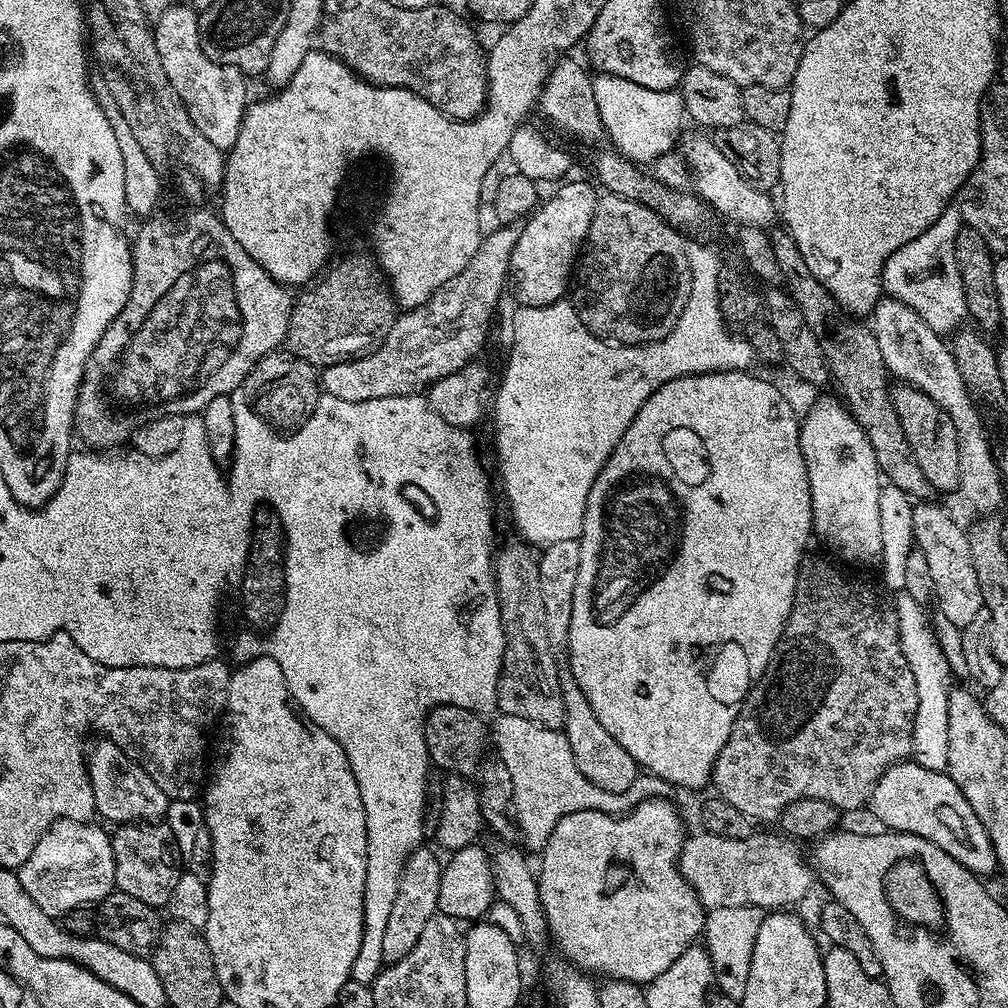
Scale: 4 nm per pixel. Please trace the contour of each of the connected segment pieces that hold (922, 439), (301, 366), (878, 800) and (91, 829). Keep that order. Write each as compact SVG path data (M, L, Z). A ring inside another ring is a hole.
M901 383L892 388L894 410L902 422L902 434L910 442L910 450L914 450L914 458L918 458L918 467L922 470L922 478L930 482L937 493L955 493L960 486L958 474L958 430L954 430L954 422L950 422L950 414L938 406L922 390Z
M280 350L261 355L248 375L247 383L252 384L251 399L256 415L277 430L295 430L305 424L322 395L317 369Z
M912 758L900 760L897 764L890 765L878 778L868 799L867 807L872 808L873 814L884 823L881 825L885 829L893 832L909 832L934 842L934 846L946 850L950 858L966 866L966 870L970 870L975 876L988 878L991 872L993 875L997 871L996 855L992 849L986 826L982 826L978 814L974 814L970 802L966 802L966 794L958 790L958 786L949 778L947 771L926 770L926 766L918 766L915 759Z
M56 820L50 830L38 838L38 846L34 846L30 858L22 862L18 869L22 890L34 898L47 916L60 918L71 908L95 905L116 888L112 842L109 833L104 833L99 826L87 820Z

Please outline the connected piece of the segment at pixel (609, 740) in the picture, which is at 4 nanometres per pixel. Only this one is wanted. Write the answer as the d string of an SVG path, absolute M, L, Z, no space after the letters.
M567 666L557 667L560 693L562 694L562 706L564 707L564 737L570 742L570 750L574 754L574 762L594 786L602 786L602 790L611 792L625 792L634 783L638 775L638 766L622 746L618 746L617 740L594 718L594 710L590 710L590 702L586 702L586 694L578 686L578 682L572 677L572 669Z

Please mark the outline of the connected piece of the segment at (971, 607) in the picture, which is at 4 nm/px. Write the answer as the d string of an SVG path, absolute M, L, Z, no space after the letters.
M920 502L912 510L912 539L919 552L926 554L926 562L930 565L934 604L956 630L967 628L984 608L978 574L970 558L967 531L963 527L960 529L952 521L951 514L939 508L936 502Z

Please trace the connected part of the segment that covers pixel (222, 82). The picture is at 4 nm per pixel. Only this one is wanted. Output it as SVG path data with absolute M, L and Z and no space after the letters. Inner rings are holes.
M173 3L172 7L155 17L154 31L162 67L166 70L166 78L170 78L170 86L178 90L178 98L182 98L190 118L194 118L194 126L198 126L198 130L202 130L214 146L231 150L240 133L244 114L248 111L249 81L237 68L214 62L204 53L200 45L197 9L184 4Z

